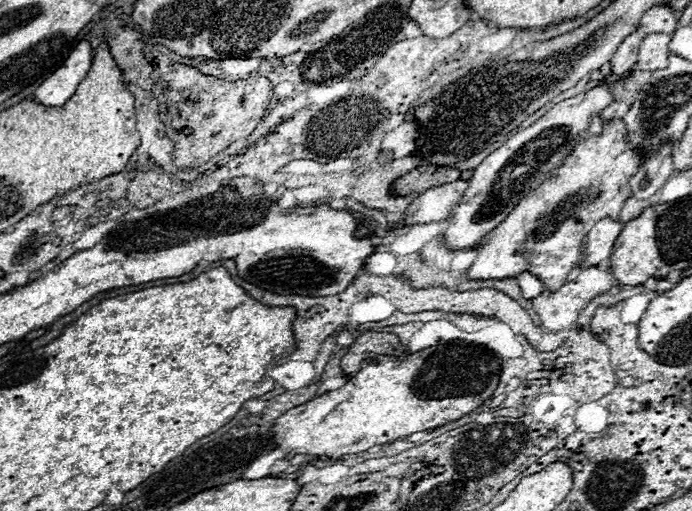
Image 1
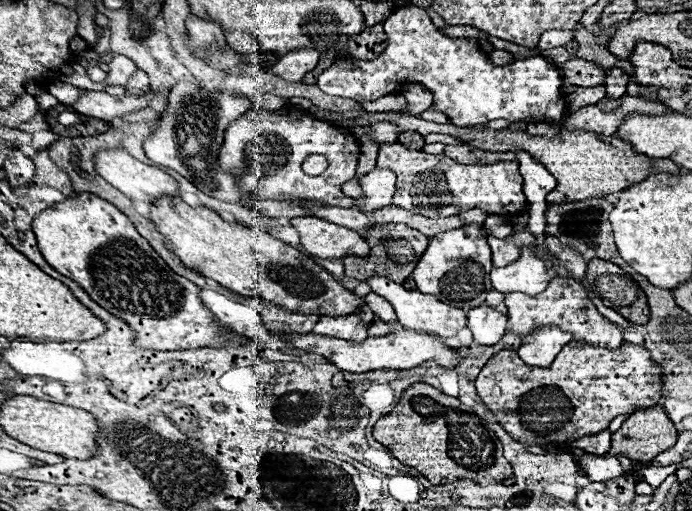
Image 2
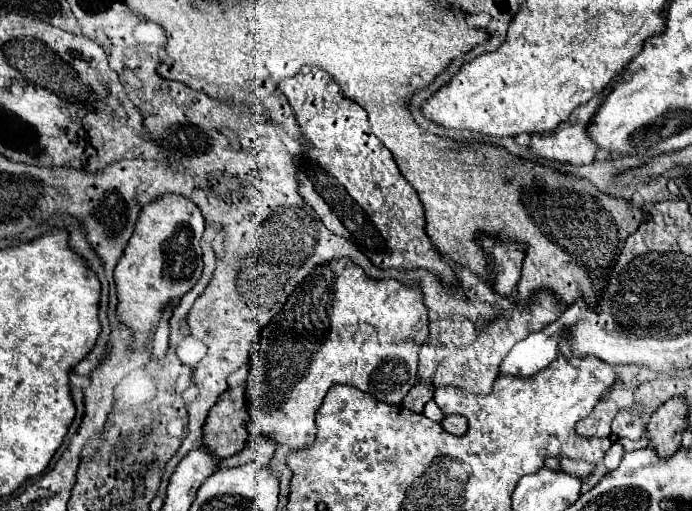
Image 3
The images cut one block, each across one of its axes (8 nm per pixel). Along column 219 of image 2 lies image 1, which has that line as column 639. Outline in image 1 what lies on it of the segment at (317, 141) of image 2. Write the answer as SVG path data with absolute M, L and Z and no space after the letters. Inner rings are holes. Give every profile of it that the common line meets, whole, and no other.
M606 122L600 136L578 142L564 164L520 200L504 224L494 228L488 242L478 248L468 276L472 280L506 278L528 270L544 282L544 288L558 290L564 276L580 262L580 246L590 228L606 216L620 218L622 204L630 196L626 182L638 172L638 166L640 154L626 144L624 122ZM568 206L572 214L568 214Z

